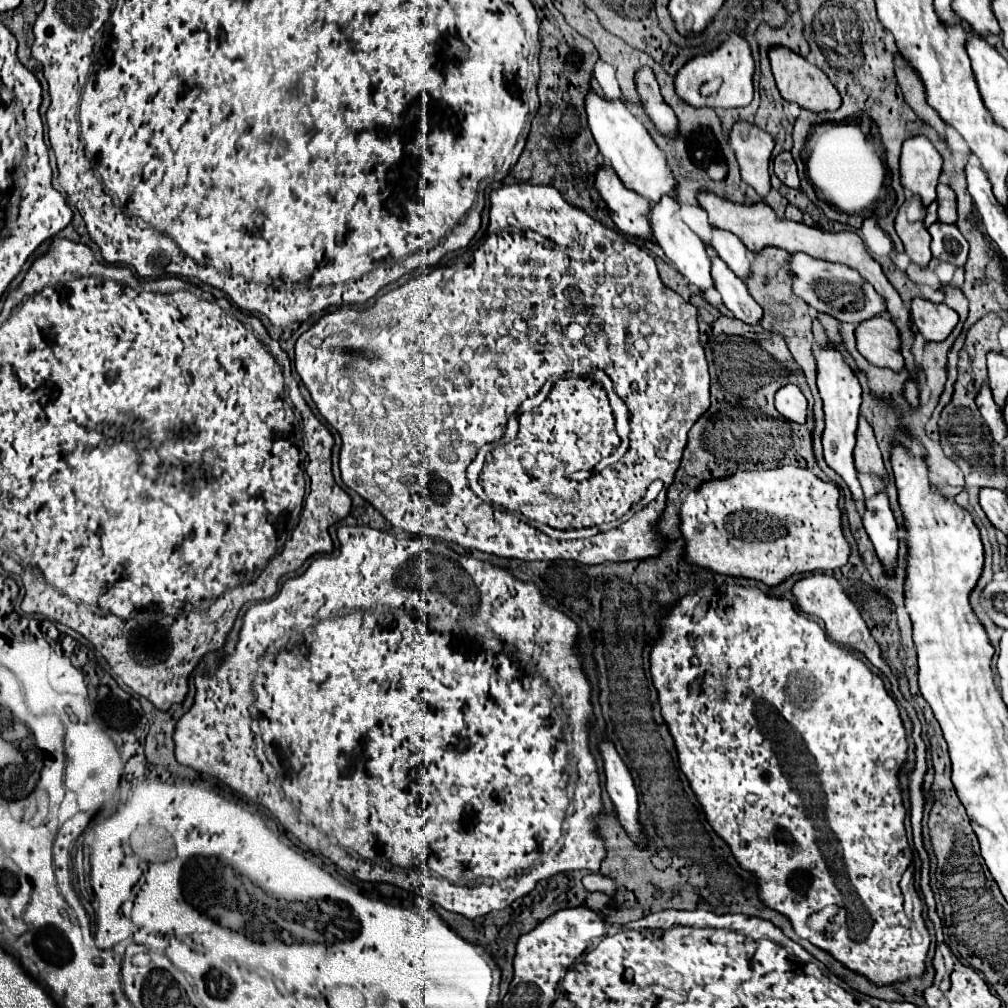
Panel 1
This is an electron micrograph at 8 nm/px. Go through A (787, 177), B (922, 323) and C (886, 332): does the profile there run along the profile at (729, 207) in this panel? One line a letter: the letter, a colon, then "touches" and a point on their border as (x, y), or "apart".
A: apart
B: touches (909, 312)
C: touches (901, 342)

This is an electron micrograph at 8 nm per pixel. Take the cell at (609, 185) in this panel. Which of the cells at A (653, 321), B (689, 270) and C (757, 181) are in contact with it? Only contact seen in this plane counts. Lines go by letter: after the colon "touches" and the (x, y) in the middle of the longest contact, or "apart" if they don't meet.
A: touches (623, 234)
B: touches (650, 223)
C: apart

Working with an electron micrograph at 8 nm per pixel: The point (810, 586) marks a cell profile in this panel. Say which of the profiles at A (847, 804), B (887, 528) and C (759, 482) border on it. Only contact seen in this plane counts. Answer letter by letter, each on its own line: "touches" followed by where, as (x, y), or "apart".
A: touches (843, 644)
B: apart
C: touches (817, 571)

